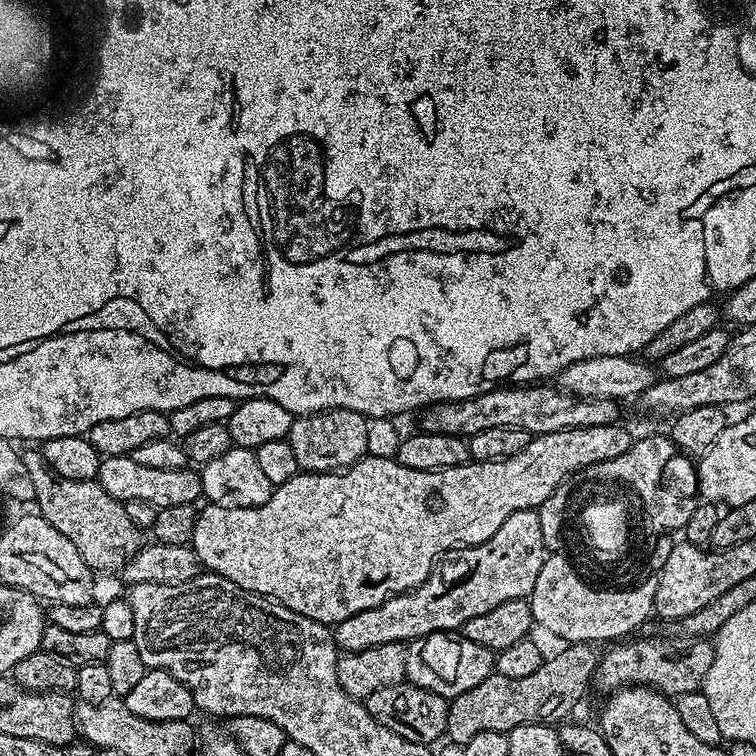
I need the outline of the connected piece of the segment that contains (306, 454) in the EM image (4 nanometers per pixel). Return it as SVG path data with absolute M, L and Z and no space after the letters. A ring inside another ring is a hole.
M341 408L295 417L286 438L298 457L300 469L306 472L338 472L364 459L369 455L366 440L367 420L367 416L354 410Z

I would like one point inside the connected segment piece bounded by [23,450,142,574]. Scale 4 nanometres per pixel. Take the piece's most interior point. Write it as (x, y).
(98, 525)

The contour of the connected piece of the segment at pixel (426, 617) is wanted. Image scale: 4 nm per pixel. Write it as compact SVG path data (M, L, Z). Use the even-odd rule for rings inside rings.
M537 509L518 510L518 514L510 514L510 518L506 518L506 522L502 522L502 526L498 526L498 530L494 530L494 535L486 538L486 542L469 544L445 552L433 563L428 577L411 592L403 592L401 596L382 602L382 606L362 610L362 614L354 614L354 618L346 618L335 624L336 647L341 653L357 652L383 644L404 644L429 636L432 632L463 629L464 624L470 622L470 618L478 618L478 614L486 614L494 610L494 606L502 606L502 602L531 597L534 582L538 582L538 570L542 570L544 565L545 555Z

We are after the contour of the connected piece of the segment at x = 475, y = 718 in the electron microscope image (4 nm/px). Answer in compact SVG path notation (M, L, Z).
M568 644L561 648L564 649L557 656L549 655L544 665L527 678L506 678L493 674L478 682L478 686L451 697L447 739L462 746L470 742L474 734L482 734L482 730L498 730L506 734L514 730L514 726L523 724L555 725L567 721L572 707L592 684L598 652L592 644Z

